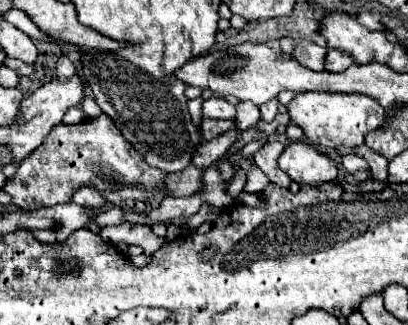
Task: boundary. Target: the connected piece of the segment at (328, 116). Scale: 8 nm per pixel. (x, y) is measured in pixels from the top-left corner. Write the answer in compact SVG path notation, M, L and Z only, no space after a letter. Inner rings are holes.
M304 92L298 93L289 104L287 112L291 116L291 122L299 126L305 132L305 138L315 146L361 146L365 140L365 134L373 132L381 122L385 120L385 110L375 98L369 98L365 94L345 94L332 92Z

